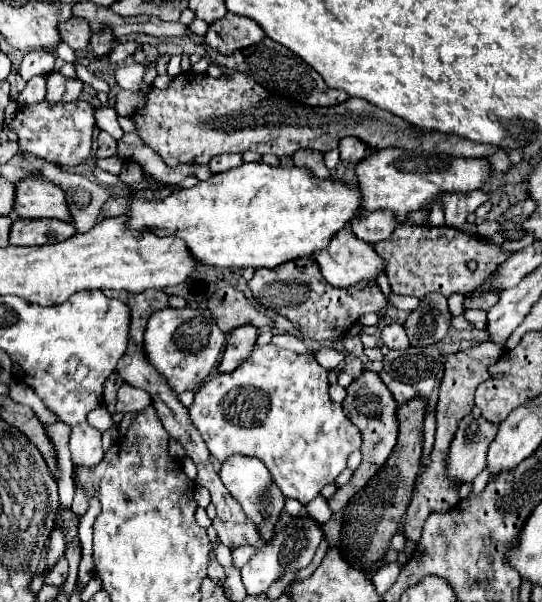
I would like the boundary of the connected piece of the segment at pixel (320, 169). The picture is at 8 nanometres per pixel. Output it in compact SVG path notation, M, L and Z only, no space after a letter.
M309 148L307 150L297 150L293 154L293 164L309 168L319 178L329 178L329 170L327 170L327 166L323 162L323 154L319 150L309 150Z

